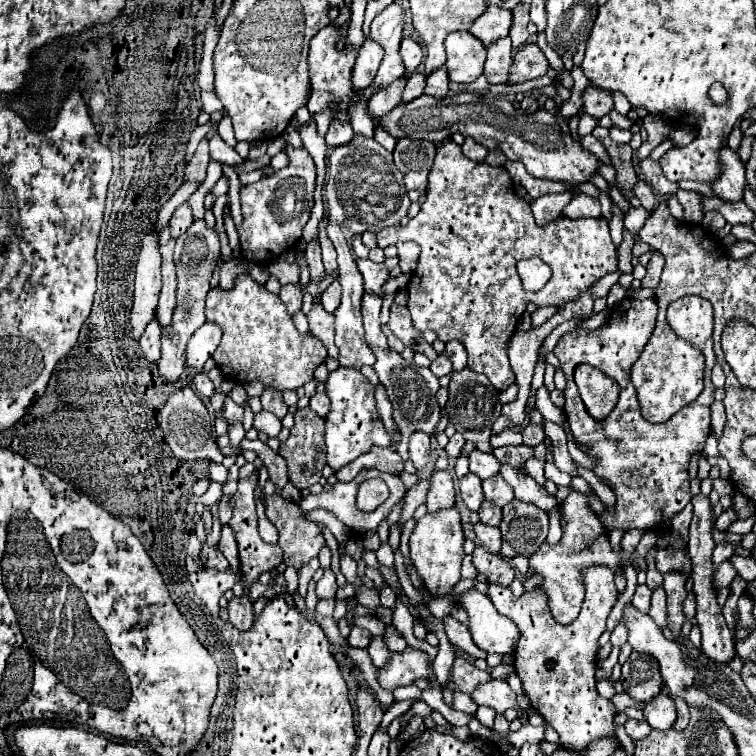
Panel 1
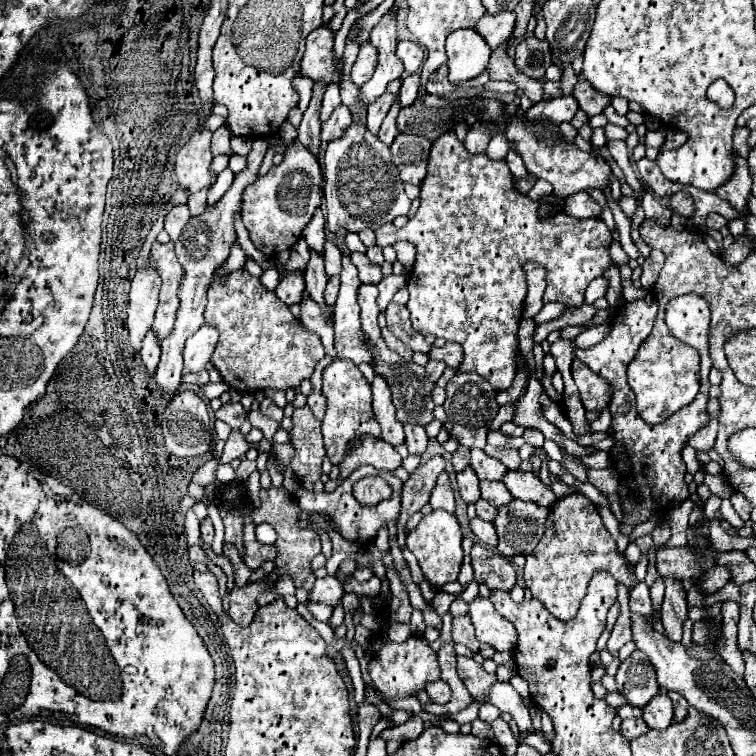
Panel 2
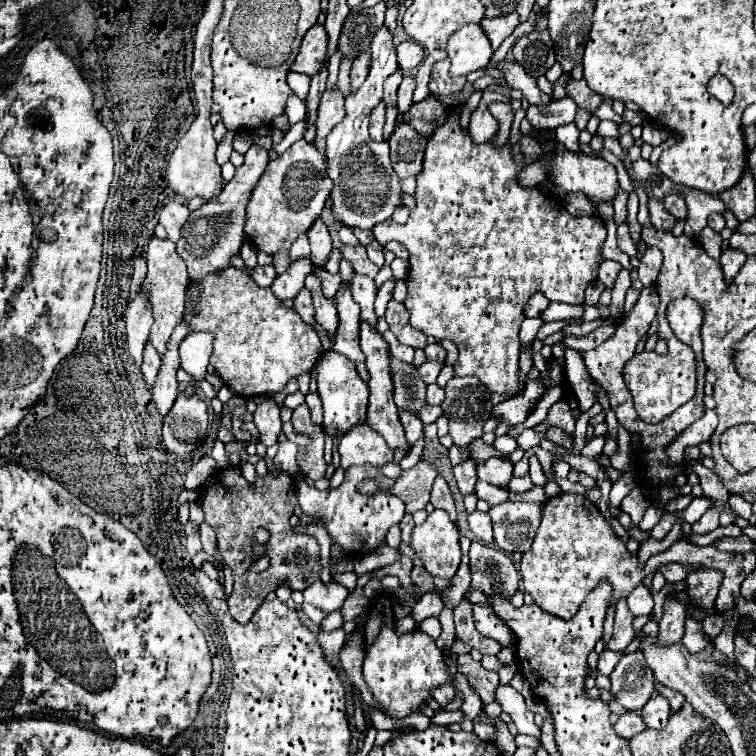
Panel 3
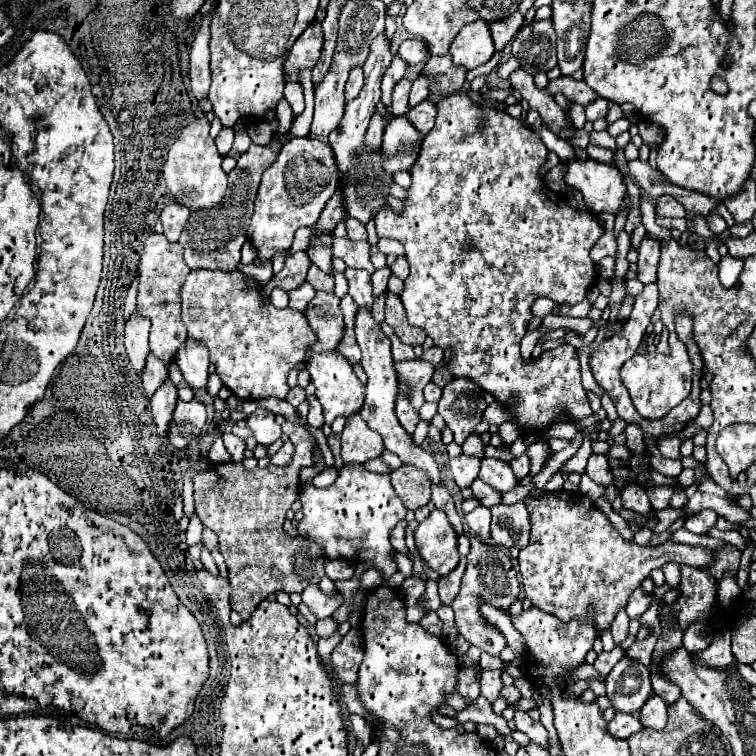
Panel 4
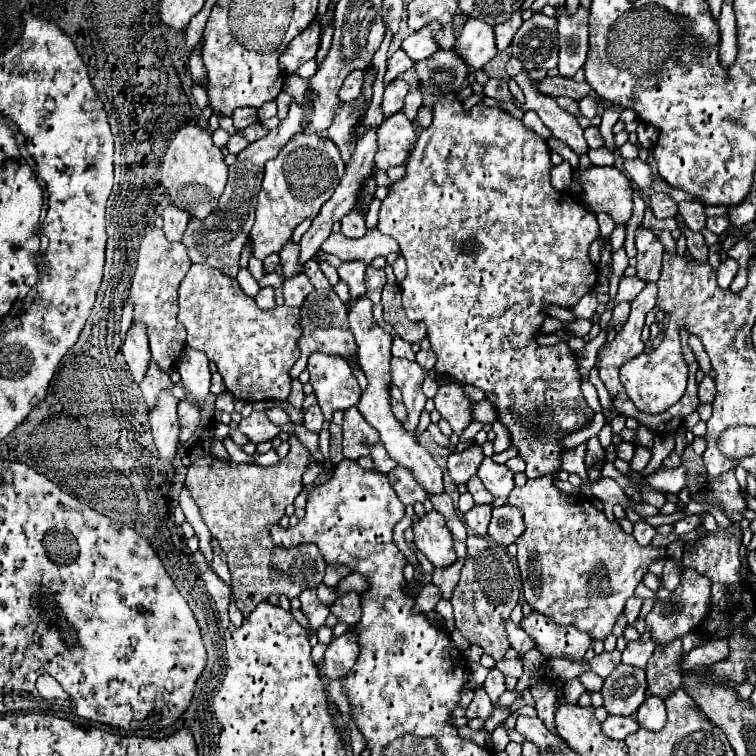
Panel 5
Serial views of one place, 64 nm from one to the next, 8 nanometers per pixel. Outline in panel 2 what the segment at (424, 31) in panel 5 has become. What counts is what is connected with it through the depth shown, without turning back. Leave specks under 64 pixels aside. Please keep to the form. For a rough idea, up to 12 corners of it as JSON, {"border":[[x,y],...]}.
{"border":[[398,42],[398,58],[414,74],[424,60],[416,42]]}

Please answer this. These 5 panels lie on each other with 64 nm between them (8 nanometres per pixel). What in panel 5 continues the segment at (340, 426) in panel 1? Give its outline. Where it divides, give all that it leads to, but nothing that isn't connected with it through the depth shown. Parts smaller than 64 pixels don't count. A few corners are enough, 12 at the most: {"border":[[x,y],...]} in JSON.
{"border":[[314,352],[308,372],[328,422],[356,406],[360,386],[346,360]]}

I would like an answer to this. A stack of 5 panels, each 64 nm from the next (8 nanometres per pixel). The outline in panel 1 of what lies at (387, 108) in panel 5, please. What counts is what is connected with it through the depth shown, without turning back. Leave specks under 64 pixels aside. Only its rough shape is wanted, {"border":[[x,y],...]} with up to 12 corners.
{"border":[[410,74],[402,102],[408,104],[424,94],[426,76]]}

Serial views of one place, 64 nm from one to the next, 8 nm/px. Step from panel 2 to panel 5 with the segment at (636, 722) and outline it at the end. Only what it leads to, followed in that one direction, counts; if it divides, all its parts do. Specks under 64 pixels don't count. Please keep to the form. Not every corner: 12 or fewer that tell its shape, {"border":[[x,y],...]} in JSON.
{"border":[[608,716],[602,732],[612,740],[624,740],[640,724],[632,716]]}

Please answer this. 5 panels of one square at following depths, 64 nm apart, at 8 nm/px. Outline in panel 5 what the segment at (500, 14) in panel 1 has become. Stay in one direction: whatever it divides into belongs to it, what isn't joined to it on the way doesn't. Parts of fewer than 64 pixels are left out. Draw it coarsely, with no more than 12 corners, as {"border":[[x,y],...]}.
{"border":[[520,12],[494,26],[500,52],[510,46],[522,24]]}

